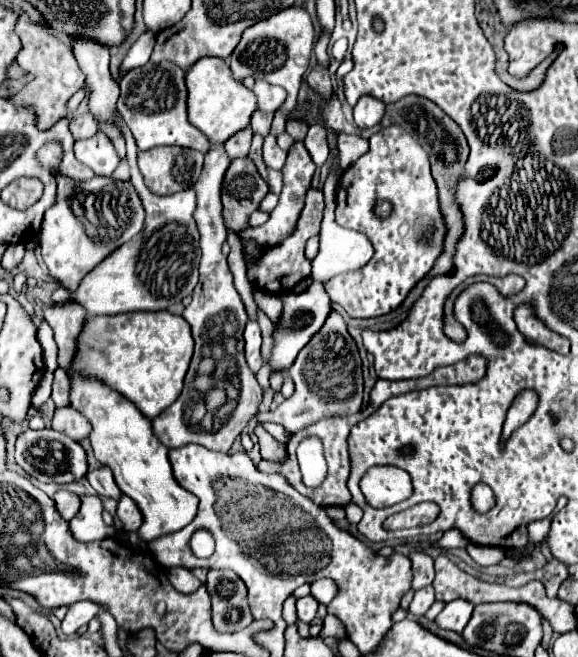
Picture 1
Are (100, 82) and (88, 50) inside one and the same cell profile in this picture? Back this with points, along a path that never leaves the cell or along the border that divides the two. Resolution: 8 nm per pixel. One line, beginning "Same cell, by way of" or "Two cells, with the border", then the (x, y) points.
Same cell, by way of (93, 67)

